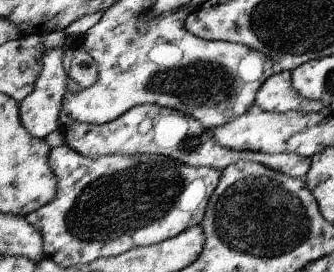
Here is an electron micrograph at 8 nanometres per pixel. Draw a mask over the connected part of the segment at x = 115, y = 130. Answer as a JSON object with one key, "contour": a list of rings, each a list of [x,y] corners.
{"contour":[[[141,104],[132,106],[114,122],[102,125],[80,122],[69,117],[65,111],[62,116],[62,129],[67,136],[67,145],[84,156],[101,157],[113,154],[157,154],[170,157],[174,162],[181,162],[191,167],[209,166],[217,171],[225,171],[226,167],[238,161],[257,162],[270,170],[288,175],[292,178],[305,178],[312,169],[312,159],[297,154],[264,154],[261,152],[235,151],[221,147],[202,125],[192,117],[181,112],[158,106],[157,104]]]}

